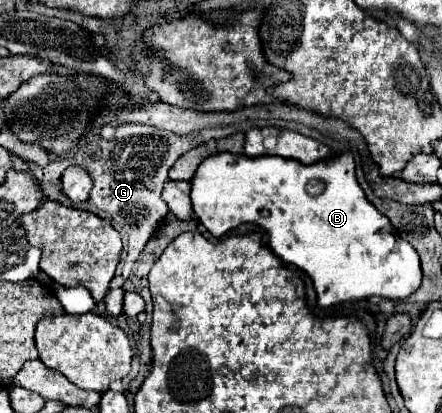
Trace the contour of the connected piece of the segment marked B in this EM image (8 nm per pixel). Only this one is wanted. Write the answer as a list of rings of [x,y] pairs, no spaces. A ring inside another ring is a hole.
[[[351,151],[311,165],[275,155],[251,159],[219,153],[207,157],[191,181],[191,205],[213,237],[221,237],[241,223],[261,225],[269,233],[273,253],[311,277],[321,307],[373,295],[405,299],[421,285],[417,251],[367,201],[355,179]],[[309,185],[319,185],[323,191],[311,195]]]

